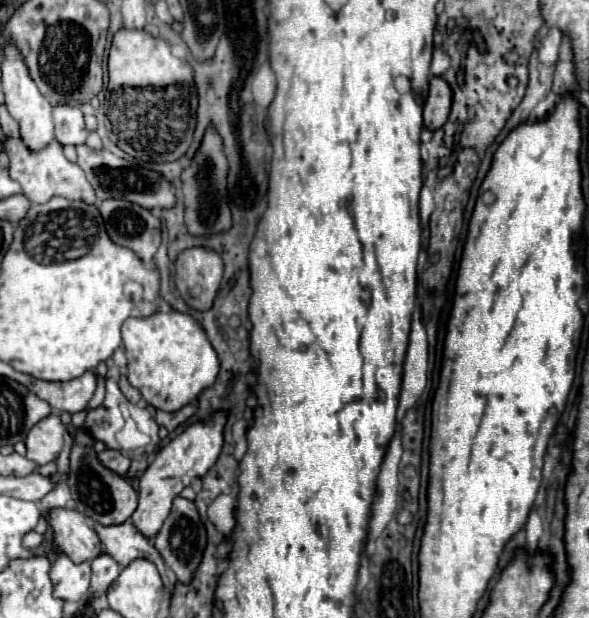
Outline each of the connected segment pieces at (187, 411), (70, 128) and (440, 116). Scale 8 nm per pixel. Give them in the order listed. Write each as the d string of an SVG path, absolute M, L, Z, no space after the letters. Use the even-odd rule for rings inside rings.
M189 404L189 406L183 406L183 408L177 410L177 412L163 412L163 410L157 410L155 420L157 420L159 426L165 426L169 432L173 432L179 424L187 422L195 412L197 412L197 408L191 406L191 404Z
M59 104L53 108L53 120L55 120L55 138L61 144L83 144L87 130L83 122L83 112L79 106L73 104Z
M433 76L429 96L423 108L423 124L429 130L437 130L445 124L451 108L451 88L443 78Z

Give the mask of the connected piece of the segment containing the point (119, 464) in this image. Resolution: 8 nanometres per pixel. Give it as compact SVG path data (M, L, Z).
M103 450L103 452L99 452L99 462L103 466L107 466L111 472L121 474L121 476L125 476L125 472L129 470L129 464L131 464L131 460L125 458L119 450Z

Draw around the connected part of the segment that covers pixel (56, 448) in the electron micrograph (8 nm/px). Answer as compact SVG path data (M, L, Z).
M57 414L43 418L27 434L27 460L33 460L37 466L53 462L63 448L65 426Z

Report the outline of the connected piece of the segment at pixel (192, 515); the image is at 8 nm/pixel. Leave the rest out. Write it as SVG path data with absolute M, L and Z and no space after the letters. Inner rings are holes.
M175 498L173 502L173 508L171 508L171 514L169 518L165 520L163 528L159 530L159 534L155 536L153 540L155 548L161 552L165 564L175 572L177 580L181 584L189 584L193 580L193 574L195 570L199 568L201 564L201 558L203 558L203 550L207 546L207 532L205 532L205 526L199 518L199 512L195 508L193 502L185 500L185 498Z

